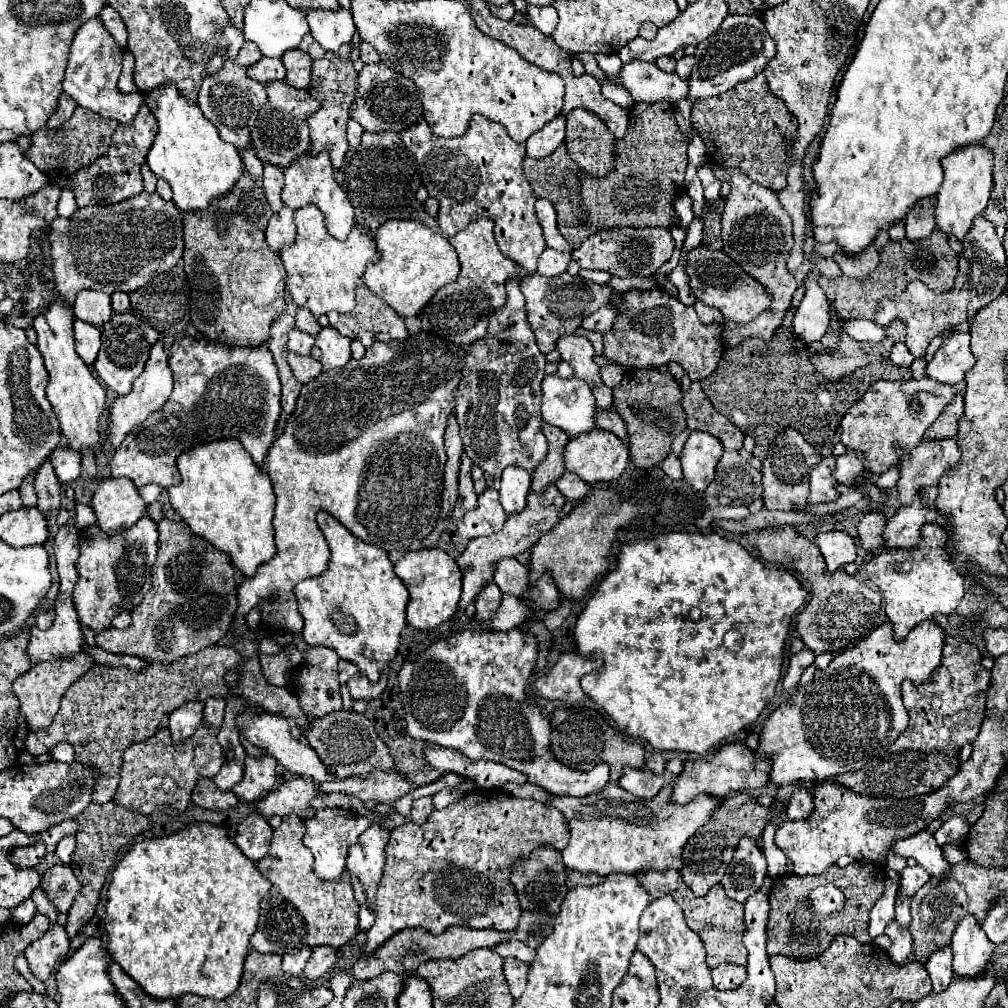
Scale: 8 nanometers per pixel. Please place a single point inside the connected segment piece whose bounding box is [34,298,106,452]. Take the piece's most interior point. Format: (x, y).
(78, 399)

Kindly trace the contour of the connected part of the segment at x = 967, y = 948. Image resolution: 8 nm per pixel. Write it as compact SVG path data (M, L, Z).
M966 914L952 936L952 952L954 952L954 972L960 976L976 976L984 970L986 962L994 952L994 944L986 940L978 920Z

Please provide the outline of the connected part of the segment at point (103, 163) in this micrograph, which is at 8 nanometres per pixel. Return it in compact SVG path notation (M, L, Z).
M142 102L138 116L130 124L120 124L116 128L116 132L112 134L112 144L110 144L106 156L100 156L96 162L82 168L80 172L76 172L70 180L64 180L62 184L72 186L78 206L118 204L122 200L128 200L128 198L144 192L142 176L140 176L140 164L144 162L146 152L150 150L150 144L154 142L156 134L158 134L158 122L154 120L154 116L150 116L146 102Z

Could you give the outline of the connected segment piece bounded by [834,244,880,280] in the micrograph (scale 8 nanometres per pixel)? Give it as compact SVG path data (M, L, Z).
M874 244L870 248L866 248L862 254L850 258L844 256L840 250L834 254L834 260L840 264L840 270L844 276L854 278L854 280L864 280L866 276L870 276L870 272L880 264L880 256L874 248Z

